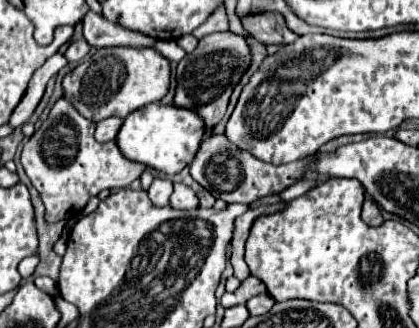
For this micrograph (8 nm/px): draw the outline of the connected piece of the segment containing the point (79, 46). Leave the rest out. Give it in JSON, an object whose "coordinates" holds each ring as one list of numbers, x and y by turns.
{"coordinates":[[84,38,72,40,70,46,68,46,68,50,66,50,66,58,68,58,68,62,80,62,90,50,92,50,92,48,86,44]]}

